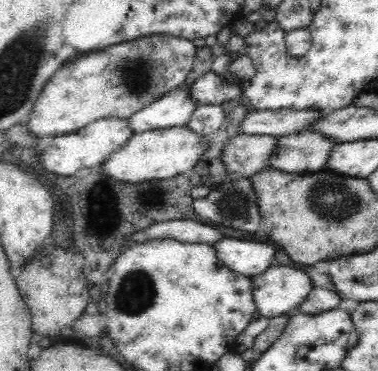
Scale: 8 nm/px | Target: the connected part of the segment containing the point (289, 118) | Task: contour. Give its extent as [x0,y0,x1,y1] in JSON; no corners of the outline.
[237,109,322,137]

